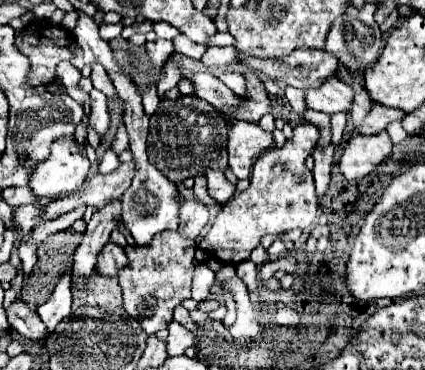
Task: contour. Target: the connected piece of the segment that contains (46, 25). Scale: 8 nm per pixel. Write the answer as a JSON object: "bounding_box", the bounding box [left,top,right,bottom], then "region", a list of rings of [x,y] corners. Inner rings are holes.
{"bounding_box":[16,19,74,87],"region":[[[38,19],[16,31],[16,47],[26,53],[30,61],[32,87],[50,85],[56,77],[56,65],[70,61],[74,51],[70,49],[72,33],[50,19]]]}

